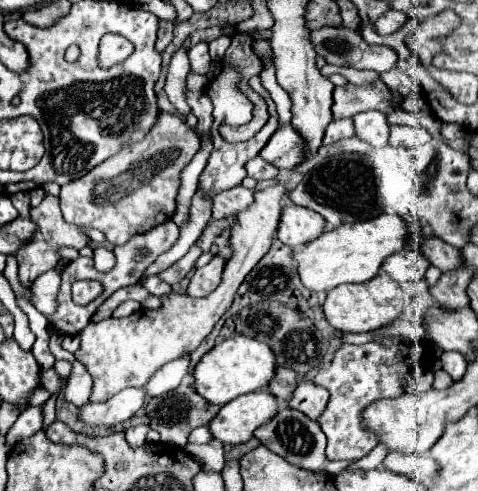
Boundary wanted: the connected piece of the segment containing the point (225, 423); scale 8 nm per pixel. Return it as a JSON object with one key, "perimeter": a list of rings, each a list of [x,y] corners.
{"perimeter":[[[255,391],[221,407],[217,417],[209,423],[215,439],[225,445],[247,443],[253,431],[273,419],[279,411],[279,401],[269,391]]]}

